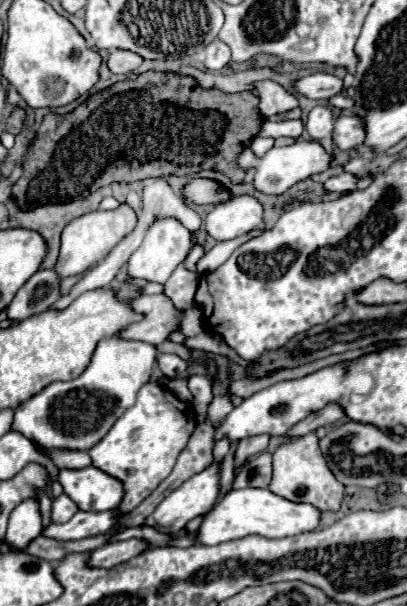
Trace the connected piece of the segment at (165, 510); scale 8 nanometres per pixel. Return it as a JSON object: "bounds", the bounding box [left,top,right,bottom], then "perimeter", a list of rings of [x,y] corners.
{"bounds":[144,440,230,534],"perimeter":[[[220,440],[220,444],[214,444],[214,450],[212,450],[212,464],[208,468],[204,468],[202,472],[194,474],[192,478],[188,478],[182,486],[178,486],[172,494],[168,494],[158,506],[156,510],[146,518],[144,524],[148,526],[154,526],[158,528],[160,532],[166,532],[166,534],[172,534],[176,532],[176,528],[184,528],[192,518],[200,516],[200,514],[206,514],[214,502],[216,502],[216,496],[218,496],[218,488],[220,488],[220,466],[222,466],[222,460],[224,456],[230,452],[230,444],[228,440]]]}

